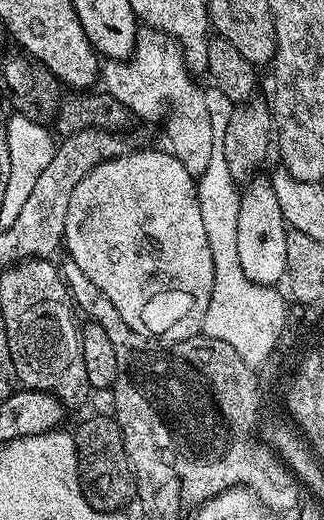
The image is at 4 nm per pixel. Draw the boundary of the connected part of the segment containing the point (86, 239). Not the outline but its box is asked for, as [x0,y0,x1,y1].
[63,150,215,342]

